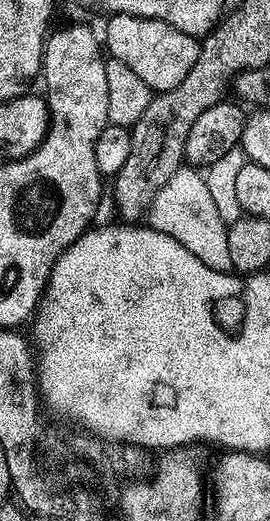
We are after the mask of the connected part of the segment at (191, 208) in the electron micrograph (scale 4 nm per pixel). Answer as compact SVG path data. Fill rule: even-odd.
M188 165L181 166L152 199L146 212L146 221L156 231L166 233L180 245L185 245L210 269L226 273L232 271L227 224L219 216L204 175L199 170Z

